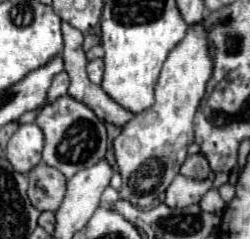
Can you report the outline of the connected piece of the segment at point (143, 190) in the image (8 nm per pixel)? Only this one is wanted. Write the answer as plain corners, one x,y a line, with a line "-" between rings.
200,23
188,27
186,37
176,45
176,49
168,55
160,77
154,85
154,105
148,111
142,111
134,115
120,131
120,135
114,139
114,159
122,177
120,187
120,199
132,203
134,207
148,207
154,199
162,197
172,179
178,175
180,165
186,159
188,145
194,143
194,113
200,105
200,99
206,93
206,83
212,75
212,57
208,53
208,37
206,29
202,29

